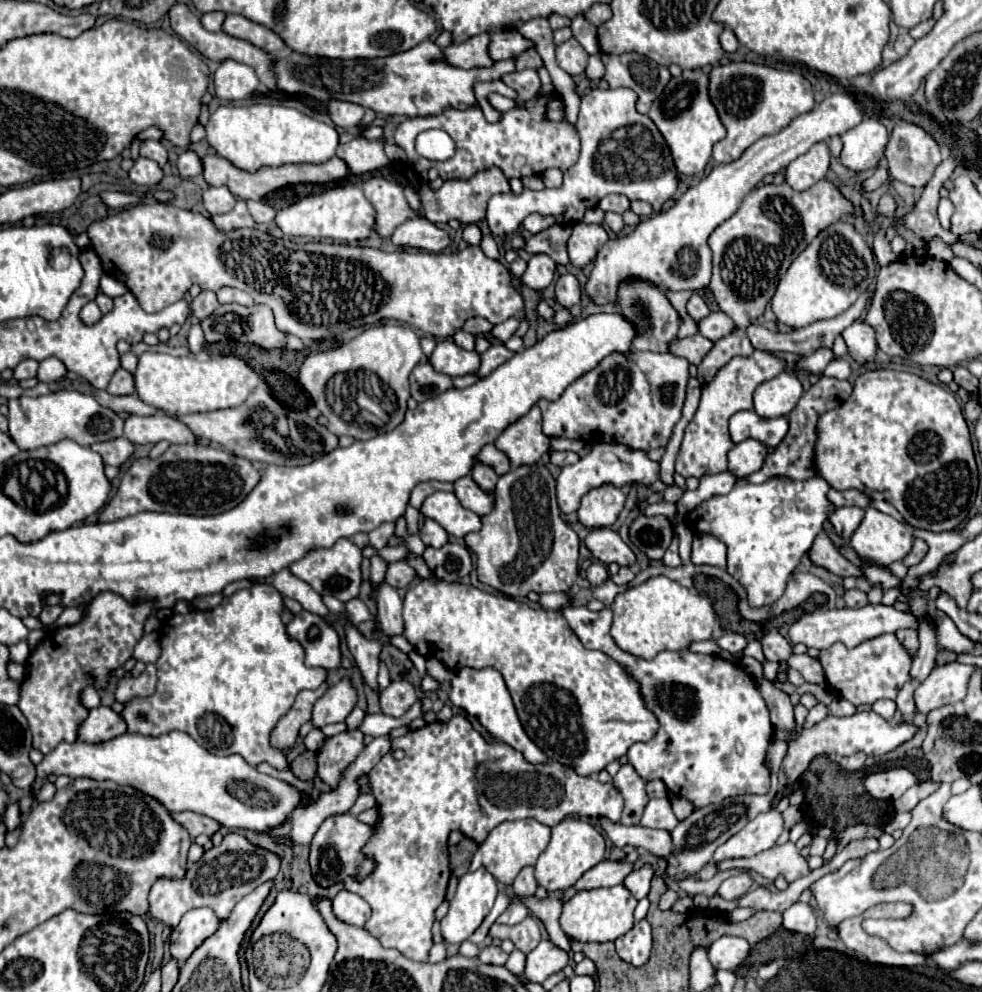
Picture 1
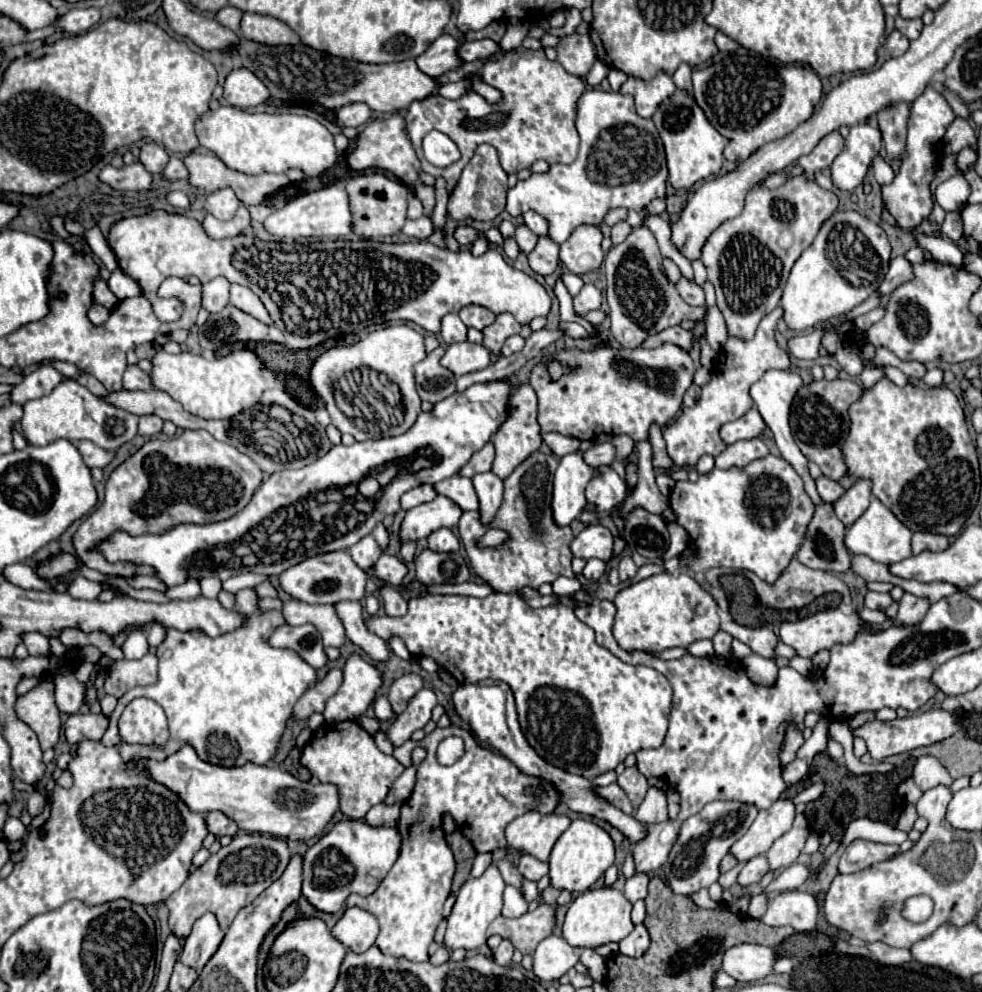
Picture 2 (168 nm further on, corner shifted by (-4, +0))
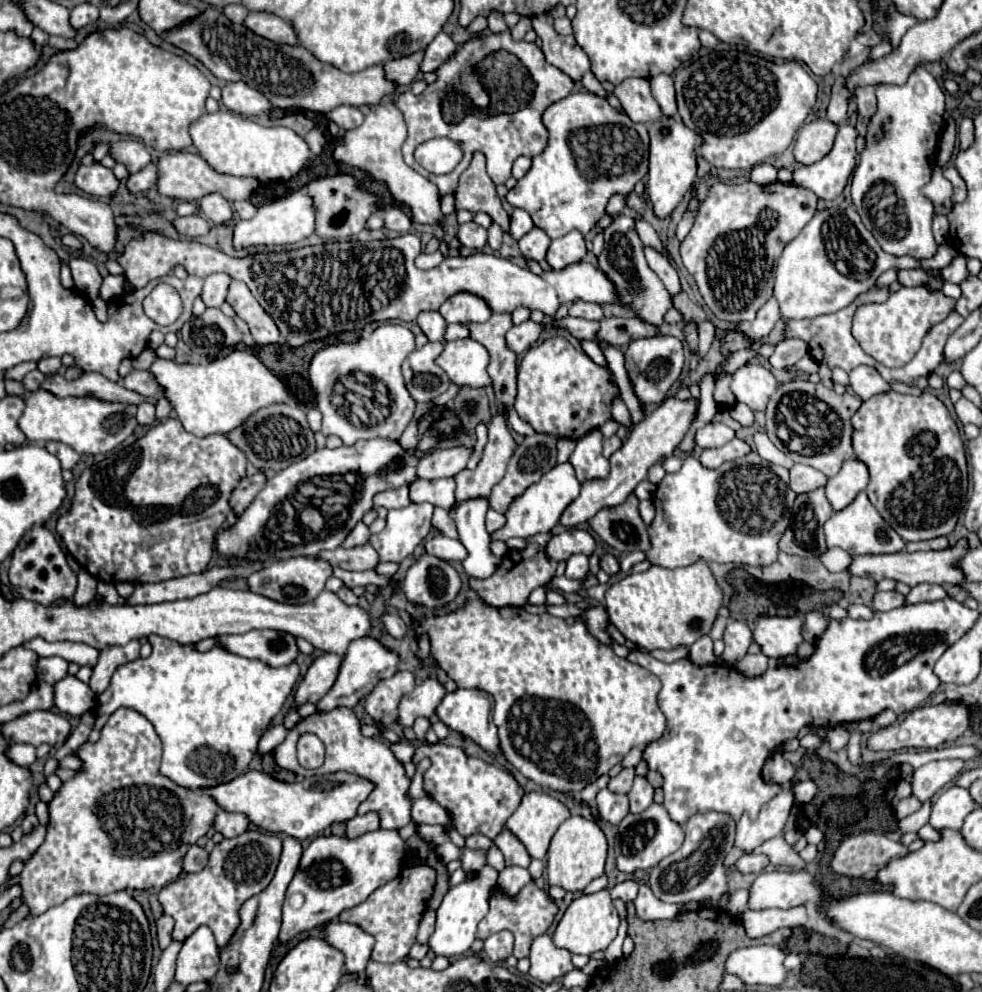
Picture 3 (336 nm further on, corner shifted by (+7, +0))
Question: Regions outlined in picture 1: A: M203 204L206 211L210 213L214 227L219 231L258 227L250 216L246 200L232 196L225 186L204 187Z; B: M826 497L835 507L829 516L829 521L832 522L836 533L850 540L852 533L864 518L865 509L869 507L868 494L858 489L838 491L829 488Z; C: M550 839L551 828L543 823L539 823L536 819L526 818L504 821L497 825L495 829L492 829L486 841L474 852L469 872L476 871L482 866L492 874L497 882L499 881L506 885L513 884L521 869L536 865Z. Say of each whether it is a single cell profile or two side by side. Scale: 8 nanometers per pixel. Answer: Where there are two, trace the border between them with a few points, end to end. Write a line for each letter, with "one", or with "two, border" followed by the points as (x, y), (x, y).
A: two, border (237, 198), (229, 211), (210, 216)
B: two, border (835, 508), (856, 504), (864, 510)
C: one

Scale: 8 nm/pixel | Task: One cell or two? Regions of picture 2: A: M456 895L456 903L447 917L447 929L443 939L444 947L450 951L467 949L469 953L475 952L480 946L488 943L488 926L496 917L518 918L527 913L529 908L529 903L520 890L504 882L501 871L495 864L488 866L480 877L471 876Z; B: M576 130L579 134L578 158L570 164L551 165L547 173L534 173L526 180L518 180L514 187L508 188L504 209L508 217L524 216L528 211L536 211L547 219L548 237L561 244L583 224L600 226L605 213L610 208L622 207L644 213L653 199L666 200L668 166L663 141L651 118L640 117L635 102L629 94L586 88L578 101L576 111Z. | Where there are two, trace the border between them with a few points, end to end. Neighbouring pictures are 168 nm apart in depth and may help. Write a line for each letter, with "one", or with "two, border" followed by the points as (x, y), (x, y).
A: two, border (507, 884), (502, 891), (501, 915)
B: one

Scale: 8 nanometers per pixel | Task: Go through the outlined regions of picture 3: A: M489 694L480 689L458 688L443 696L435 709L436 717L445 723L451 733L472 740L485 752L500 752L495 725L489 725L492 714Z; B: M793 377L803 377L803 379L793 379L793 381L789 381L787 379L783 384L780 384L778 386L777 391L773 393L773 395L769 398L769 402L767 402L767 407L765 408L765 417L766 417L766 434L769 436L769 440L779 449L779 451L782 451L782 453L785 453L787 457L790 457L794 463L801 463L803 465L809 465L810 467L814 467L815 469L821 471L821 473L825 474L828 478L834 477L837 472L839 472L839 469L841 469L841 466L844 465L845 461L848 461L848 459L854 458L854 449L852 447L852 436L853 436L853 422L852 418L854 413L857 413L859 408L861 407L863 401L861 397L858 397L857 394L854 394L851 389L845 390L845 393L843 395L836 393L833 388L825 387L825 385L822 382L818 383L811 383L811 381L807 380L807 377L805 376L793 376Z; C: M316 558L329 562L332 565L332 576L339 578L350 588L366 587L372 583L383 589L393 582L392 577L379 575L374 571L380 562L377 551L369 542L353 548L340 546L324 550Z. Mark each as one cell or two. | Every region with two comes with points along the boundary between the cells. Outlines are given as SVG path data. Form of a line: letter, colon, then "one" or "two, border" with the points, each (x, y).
A: one
B: one
C: two, border (332, 568), (340, 566), (347, 570), (373, 570)

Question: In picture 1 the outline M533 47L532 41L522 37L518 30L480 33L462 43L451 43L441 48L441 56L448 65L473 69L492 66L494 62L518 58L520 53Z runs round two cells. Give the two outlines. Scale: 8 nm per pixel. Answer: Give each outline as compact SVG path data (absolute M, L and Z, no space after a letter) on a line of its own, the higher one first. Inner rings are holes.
M507 29L492 32L489 37L488 56L492 61L518 58L520 53L533 47L532 41L522 37L518 30Z
M480 33L462 43L451 43L441 48L441 56L448 65L473 69L474 67L492 66L488 56L489 33Z

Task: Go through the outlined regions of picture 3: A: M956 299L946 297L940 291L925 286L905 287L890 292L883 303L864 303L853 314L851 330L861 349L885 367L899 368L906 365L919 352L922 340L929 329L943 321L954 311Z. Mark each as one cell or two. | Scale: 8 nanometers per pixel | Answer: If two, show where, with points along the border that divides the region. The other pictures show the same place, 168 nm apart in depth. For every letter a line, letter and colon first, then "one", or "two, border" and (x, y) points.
A: one

